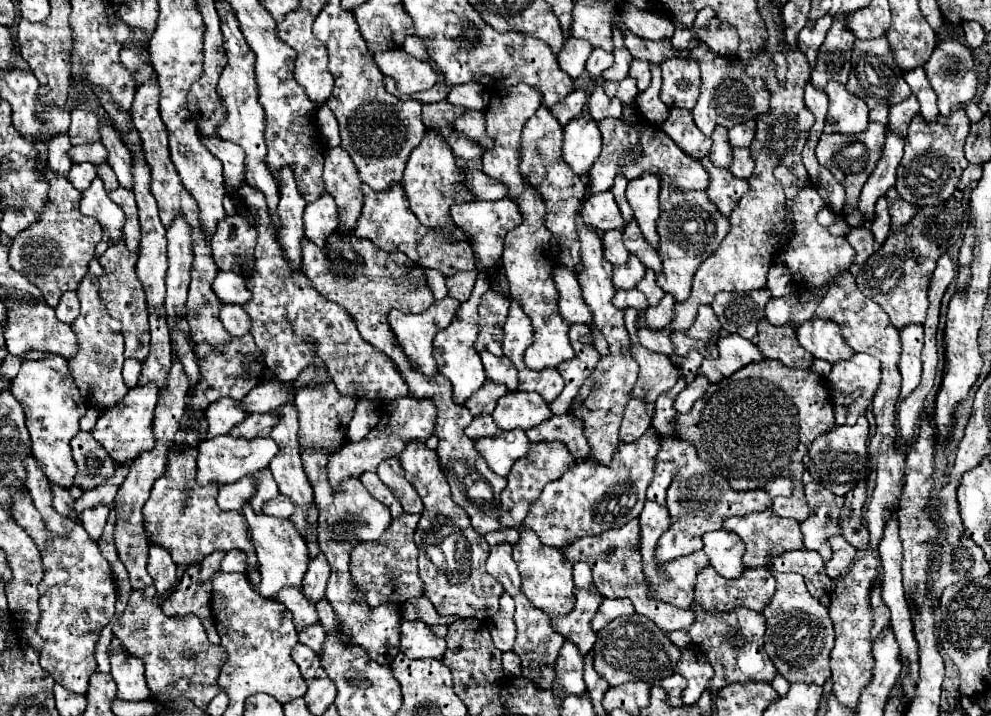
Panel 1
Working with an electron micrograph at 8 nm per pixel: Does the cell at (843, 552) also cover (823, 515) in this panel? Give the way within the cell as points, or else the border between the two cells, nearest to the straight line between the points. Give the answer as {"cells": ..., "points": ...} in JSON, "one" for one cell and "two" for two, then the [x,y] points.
{"cells":"two","points":[[825,562],[830,561],[831,557],[833,556],[833,550],[830,544],[830,540],[834,536],[842,535]]}

